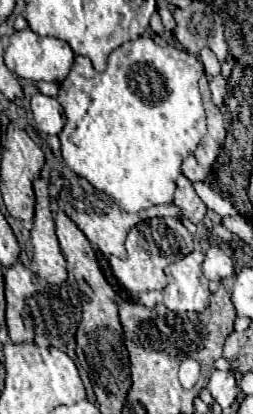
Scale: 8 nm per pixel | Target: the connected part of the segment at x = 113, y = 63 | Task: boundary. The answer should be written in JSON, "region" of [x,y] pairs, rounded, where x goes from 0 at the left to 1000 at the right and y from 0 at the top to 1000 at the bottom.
{"region":[[[549,87],[455,116],[407,174],[375,174],[344,135],[296,135],[296,155],[241,198],[225,232],[265,280],[257,309],[233,324],[257,396],[296,420],[344,430],[391,464],[439,473],[486,512],[549,512],[684,488],[715,391],[779,357],[818,319],[810,266],[779,208],[794,184],[802,159],[763,130],[692,111],[621,111],[589,87]]]}

